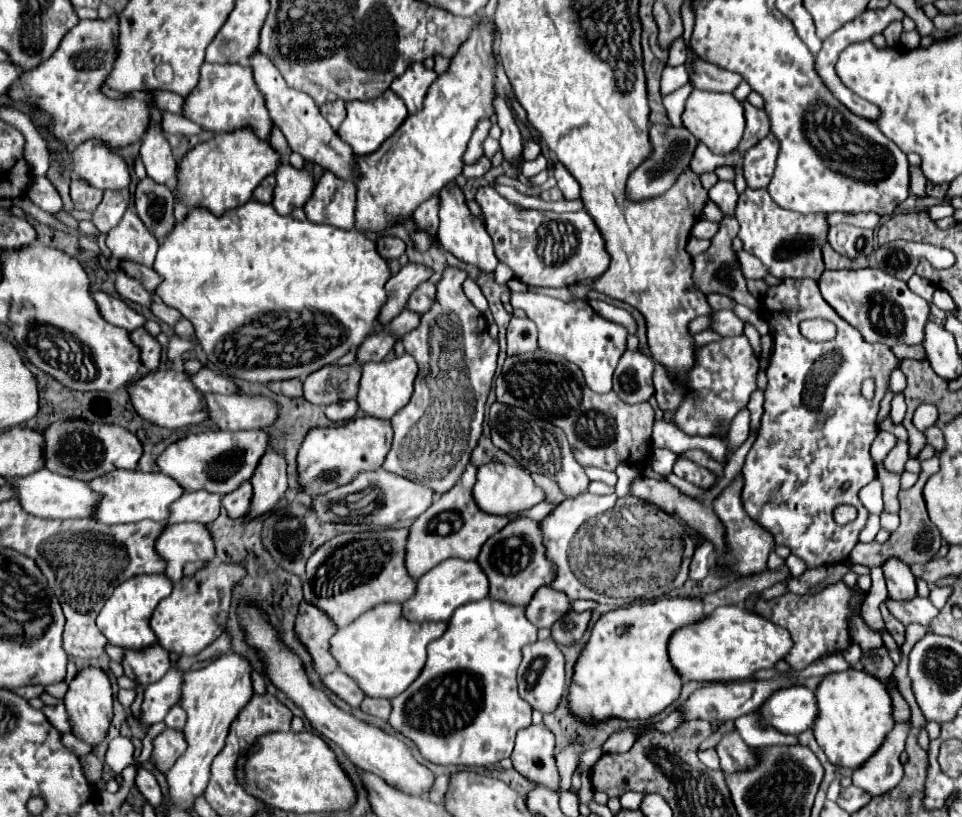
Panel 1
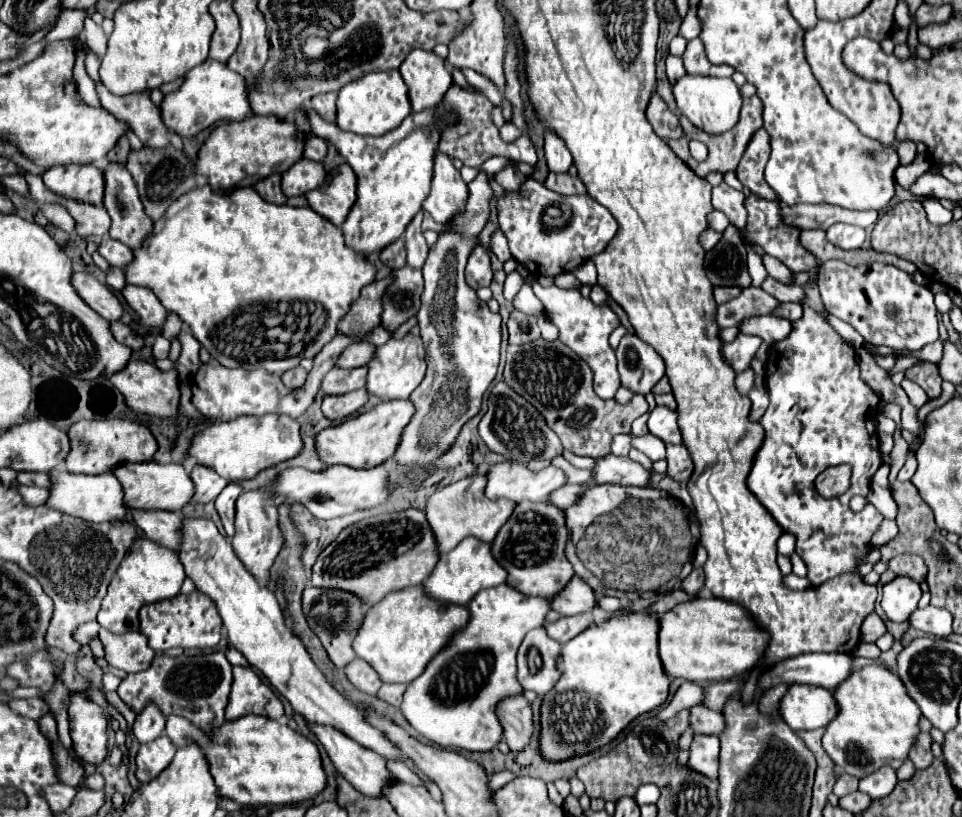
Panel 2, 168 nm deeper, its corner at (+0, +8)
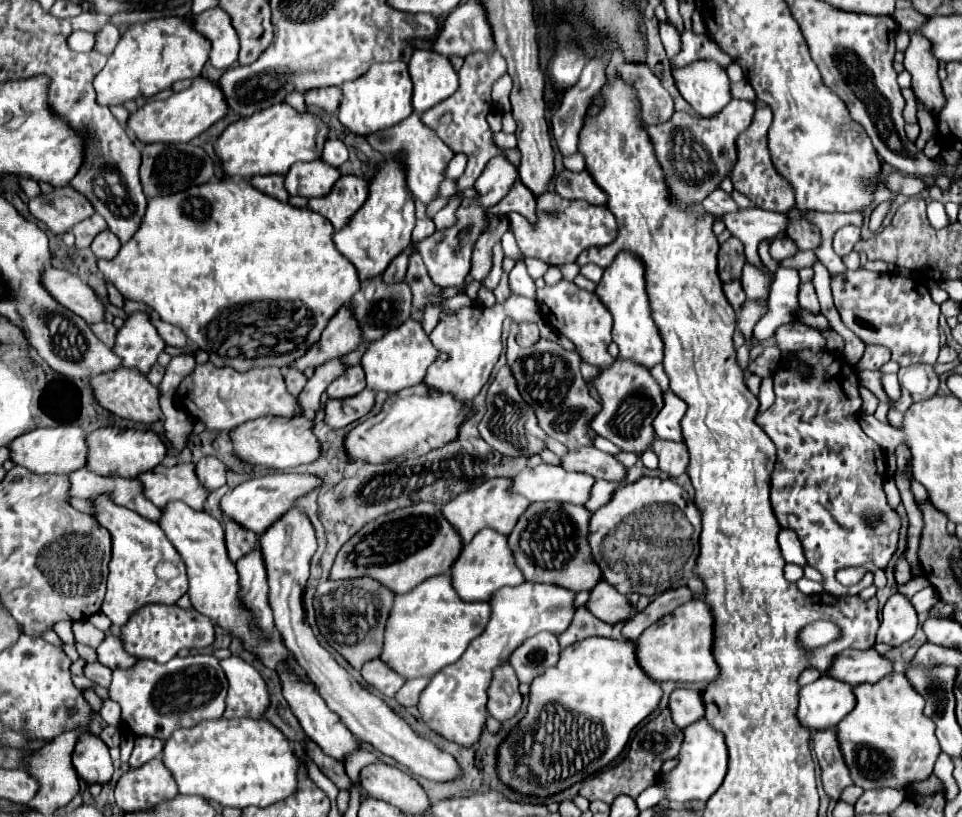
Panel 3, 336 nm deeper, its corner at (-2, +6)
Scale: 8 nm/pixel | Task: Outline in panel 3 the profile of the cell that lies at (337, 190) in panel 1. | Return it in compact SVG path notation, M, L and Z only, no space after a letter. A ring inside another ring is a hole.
M340 176L330 190L330 194L322 198L310 198L310 208L324 218L328 218L334 230L346 226L346 222L354 216L354 212L366 202L368 198L368 182L358 176Z

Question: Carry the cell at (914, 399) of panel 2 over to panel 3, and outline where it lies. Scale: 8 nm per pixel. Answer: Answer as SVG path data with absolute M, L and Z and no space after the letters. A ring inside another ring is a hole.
M884 374L882 384L884 384L886 394L888 394L892 400L900 400L902 390L900 390L900 382L898 382L898 376L896 376L896 374Z

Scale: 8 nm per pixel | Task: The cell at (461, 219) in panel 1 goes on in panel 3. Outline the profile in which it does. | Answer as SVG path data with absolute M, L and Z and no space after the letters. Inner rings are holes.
M412 112L406 120L402 120L400 124L380 130L378 134L370 134L368 142L372 148L376 148L382 154L402 154L404 162L406 162L406 184L410 188L410 192L414 194L414 198L418 198L420 202L424 202L426 206L438 198L438 190L442 180L446 178L446 168L450 164L450 160L454 158L454 152L430 130L426 128L418 114Z

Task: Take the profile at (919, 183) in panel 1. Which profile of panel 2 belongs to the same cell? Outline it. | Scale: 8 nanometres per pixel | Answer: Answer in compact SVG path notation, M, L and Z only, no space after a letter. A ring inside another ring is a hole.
M904 140L904 142L898 144L896 152L900 154L900 162L902 164L910 164L914 160L914 156L916 156L916 144L910 142L910 140Z

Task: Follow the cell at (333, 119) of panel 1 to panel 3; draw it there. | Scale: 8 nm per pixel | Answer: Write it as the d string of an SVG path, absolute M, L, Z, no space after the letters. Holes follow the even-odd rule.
M334 86L334 88L326 88L326 90L310 90L310 94L306 94L304 98L306 98L308 106L316 106L328 114L334 114L338 110L340 96L342 96L342 90L338 86Z

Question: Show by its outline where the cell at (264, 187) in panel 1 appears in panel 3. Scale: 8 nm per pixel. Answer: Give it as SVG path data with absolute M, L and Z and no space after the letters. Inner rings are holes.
M278 174L276 176L254 176L250 180L250 184L256 190L260 190L272 198L278 198L280 202L288 202L288 192L284 188L284 176L278 176Z

